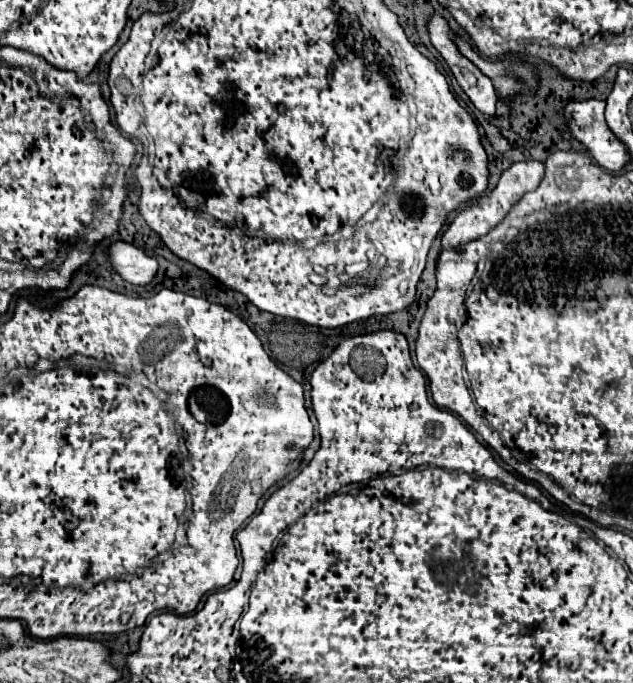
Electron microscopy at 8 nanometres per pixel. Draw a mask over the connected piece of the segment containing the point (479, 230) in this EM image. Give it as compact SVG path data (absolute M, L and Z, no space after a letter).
M520 161L514 163L510 169L506 169L500 175L500 181L496 185L494 191L490 191L488 195L482 195L480 201L468 205L464 211L460 211L460 215L448 225L448 229L442 233L442 249L460 249L462 245L480 239L482 235L490 233L498 223L502 223L502 219L510 213L510 209L522 199L524 193L534 191L540 181L544 177L544 163L542 161Z

